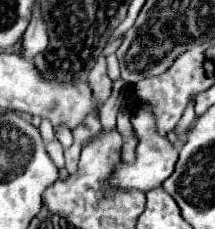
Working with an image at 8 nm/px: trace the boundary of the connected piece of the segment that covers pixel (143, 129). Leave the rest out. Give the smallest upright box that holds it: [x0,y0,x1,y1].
[111,109,177,191]

